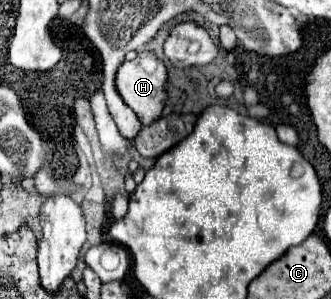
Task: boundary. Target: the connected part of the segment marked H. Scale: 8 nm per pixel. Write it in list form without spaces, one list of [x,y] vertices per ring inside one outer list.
[[[140,52],[138,58],[126,60],[118,68],[118,72],[116,72],[116,88],[118,88],[118,94],[134,110],[134,114],[138,116],[138,120],[144,126],[146,124],[152,124],[156,118],[160,118],[162,106],[166,102],[164,84],[166,84],[166,68],[164,68],[162,60],[156,58],[154,52]]]

